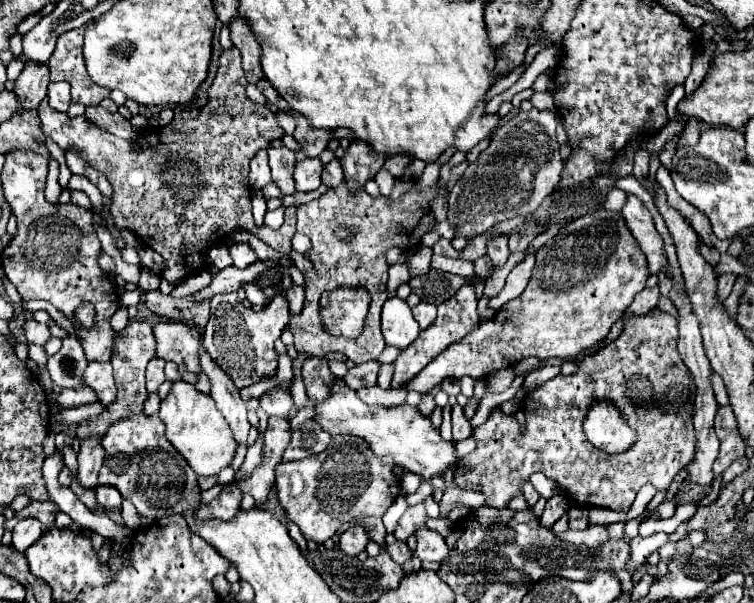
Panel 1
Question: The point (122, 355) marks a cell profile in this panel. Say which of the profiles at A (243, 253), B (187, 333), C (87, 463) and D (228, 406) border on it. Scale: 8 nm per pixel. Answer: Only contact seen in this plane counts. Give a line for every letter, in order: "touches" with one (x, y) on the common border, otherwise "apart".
A: apart
B: touches (155, 340)
C: touches (92, 433)
D: apart

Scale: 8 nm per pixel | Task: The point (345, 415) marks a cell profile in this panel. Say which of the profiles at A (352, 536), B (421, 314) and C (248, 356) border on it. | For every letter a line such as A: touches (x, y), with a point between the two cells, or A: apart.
A: apart
B: apart
C: apart

